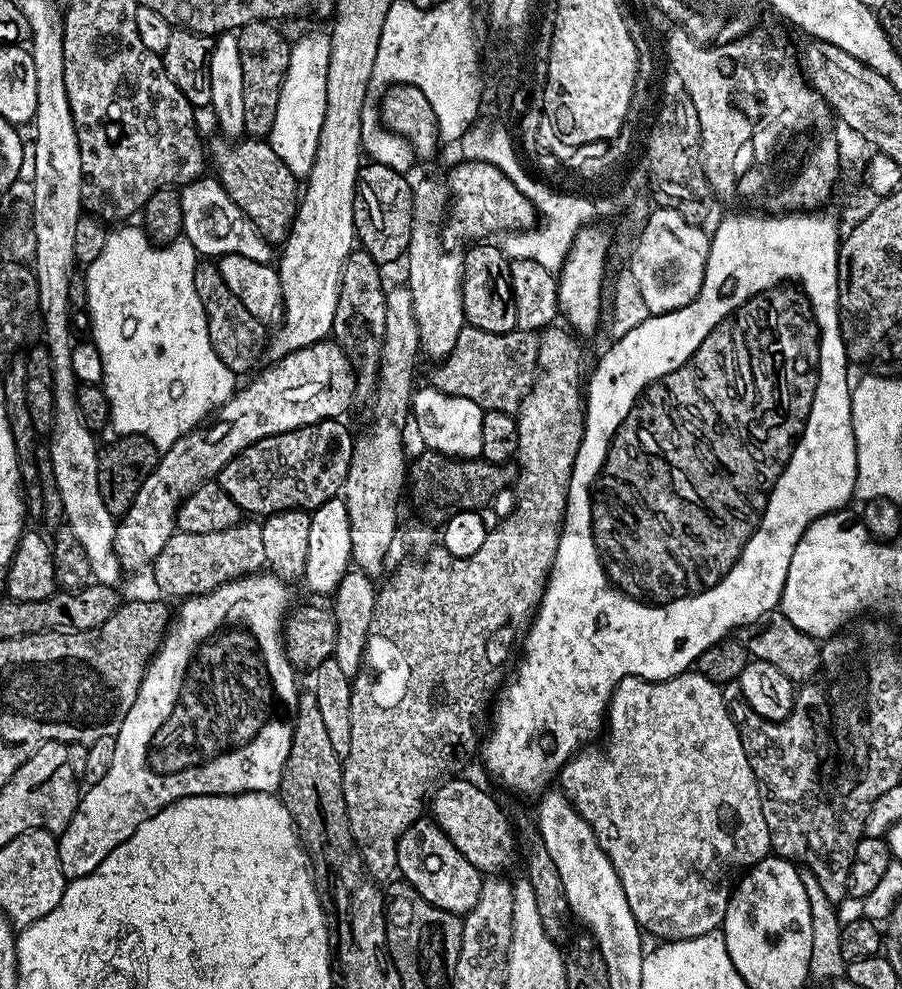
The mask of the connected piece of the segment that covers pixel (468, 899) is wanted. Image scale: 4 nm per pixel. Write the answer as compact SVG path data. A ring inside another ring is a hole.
M431 818L415 820L409 828L404 831L402 838L398 838L398 862L396 871L426 902L438 906L447 912L467 914L478 902L478 890L482 874L446 838L446 834L437 826Z

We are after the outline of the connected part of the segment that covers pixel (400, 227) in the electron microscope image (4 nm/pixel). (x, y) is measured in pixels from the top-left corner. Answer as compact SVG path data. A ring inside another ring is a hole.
M368 162L361 167L356 179L356 193L354 194L354 227L359 247L370 254L381 266L392 264L403 257L410 246L412 226L412 194L413 185L408 182L409 177L403 172L395 172L390 166Z

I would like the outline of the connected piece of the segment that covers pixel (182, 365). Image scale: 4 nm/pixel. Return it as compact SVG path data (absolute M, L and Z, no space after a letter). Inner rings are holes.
M120 226L117 230L109 231L108 237L106 238L106 246L102 250L102 254L98 254L98 258L94 258L94 262L90 265L87 265L86 268L86 283L88 286L88 312L89 318L91 320L91 329L90 329L90 340L96 345L98 354L101 355L101 364L102 370L104 371L102 387L106 398L110 402L110 414L112 419L110 421L111 431L116 431L115 435L117 437L121 436L144 436L151 444L155 446L157 450L163 450L174 446L174 442L178 442L178 438L182 438L186 433L192 428L197 428L199 424L205 423L215 413L217 408L223 406L223 404L229 400L232 396L232 393L237 391L238 383L236 384L237 377L232 373L232 371L226 368L222 362L222 358L218 358L218 354L214 354L214 346L210 342L210 334L208 333L208 327L206 326L206 314L202 310L202 302L198 298L198 290L194 290L194 270L198 263L198 253L196 247L190 243L189 240L183 238L172 241L171 244L165 244L163 246L151 241L148 239L148 233L144 231L143 227L136 226L136 228L124 228L128 226Z

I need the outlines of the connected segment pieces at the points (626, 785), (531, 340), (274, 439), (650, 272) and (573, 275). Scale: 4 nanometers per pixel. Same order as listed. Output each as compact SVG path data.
M689 670L680 676L671 676L669 680L644 680L640 676L627 676L622 678L622 682L618 682L618 686L612 691L612 697L608 703L608 711L606 713L606 736L608 732L609 740L605 742L604 748L596 748L597 746L584 746L576 755L570 757L564 763L563 768L558 773L559 791L564 793L566 799L572 804L574 810L581 816L590 826L590 830L594 832L594 837L598 840L598 845L605 851L606 857L613 863L614 870L617 871L618 878L621 880L622 888L625 890L626 901L629 902L630 910L634 918L637 920L641 929L652 932L661 932L664 938L683 938L689 940L695 936L701 936L707 932L715 932L724 923L724 915L728 909L728 900L732 896L732 889L736 887L741 875L753 868L759 860L765 859L769 855L772 843L770 842L770 832L767 830L766 821L762 814L762 805L759 801L759 790L756 785L754 772L750 768L750 762L747 761L745 750L742 746L742 738L739 737L739 730L736 729L736 723L733 720L732 712L728 708L727 701L724 700L721 692L721 685L710 682L710 678L706 678L702 673Z
M465 326L458 335L454 350L437 363L432 372L431 387L451 396L470 398L478 407L489 412L517 413L524 400L526 380L524 372L531 373L540 353L540 337L536 332L503 332L494 334Z
M340 418L319 420L310 426L262 438L239 452L230 462L226 462L226 466L222 466L222 470L216 475L215 483L222 486L222 490L240 507L241 513L251 514L256 518L273 516L275 512L281 512L284 508L315 510L328 500L339 497L348 477L354 435L352 436L351 430L343 424L344 422Z
M656 206L649 211L648 221L636 239L630 261L649 313L661 316L677 312L694 302L698 290L702 290L710 247L709 233L704 230L699 224L686 222L678 210Z
M596 226L583 228L577 236L575 242L572 243L571 250L568 252L567 258L564 260L564 265L561 268L558 281L558 308L559 313L564 317L569 327L578 333L581 337L592 335L600 320L602 312L602 286L604 284L604 270L608 267L608 255L610 252L610 238L602 231L596 229Z

